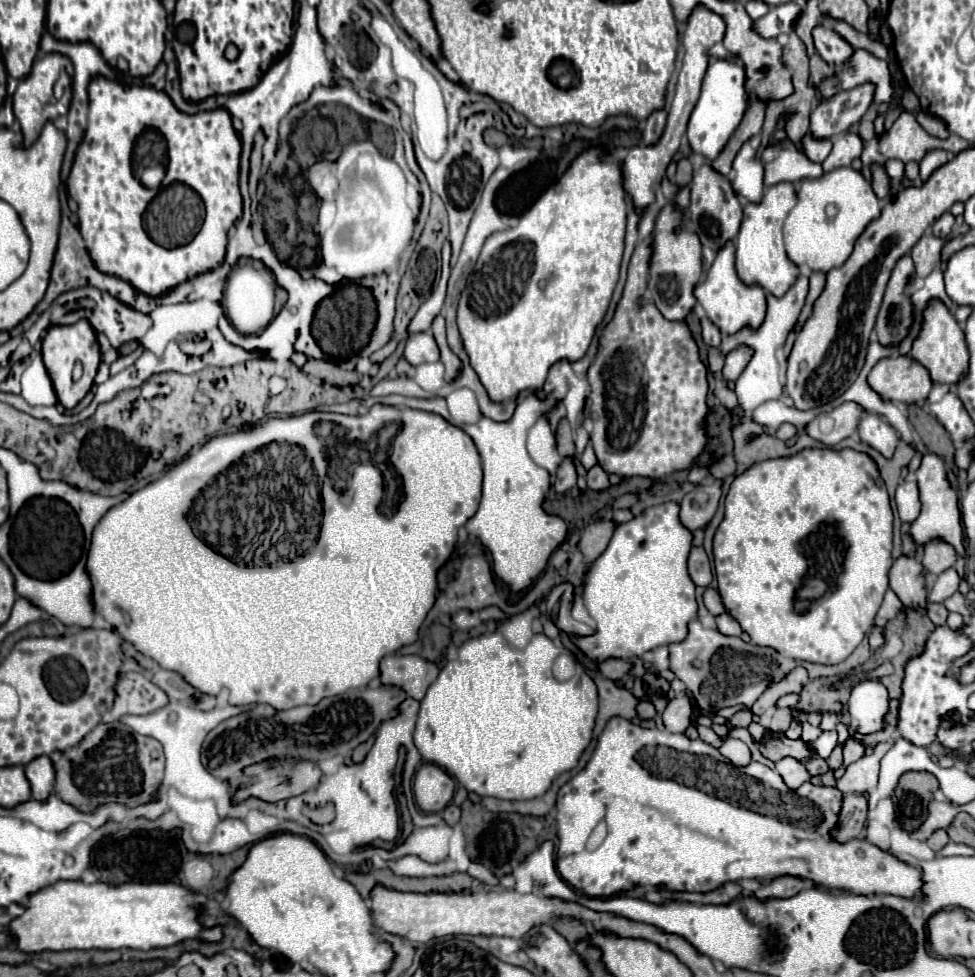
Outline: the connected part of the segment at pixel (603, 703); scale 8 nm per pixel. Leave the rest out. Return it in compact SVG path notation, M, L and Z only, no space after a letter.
M596 676L594 682L598 686L598 696L600 696L600 710L598 710L598 718L596 718L594 736L598 736L598 732L602 732L602 728L606 726L606 722L612 716L624 716L626 720L636 718L634 706L638 704L638 698L634 698L632 692L616 686L612 680L602 678L602 676Z

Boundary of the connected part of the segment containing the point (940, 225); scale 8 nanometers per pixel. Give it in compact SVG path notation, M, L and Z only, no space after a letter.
M944 212L944 214L934 222L932 234L934 234L936 238L948 238L950 232L952 232L952 228L954 228L954 216L952 216L950 212Z

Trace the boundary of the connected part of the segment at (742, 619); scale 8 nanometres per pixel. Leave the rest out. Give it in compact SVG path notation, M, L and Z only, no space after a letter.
M804 448L794 456L752 464L742 474L738 474L730 484L730 490L724 500L724 520L720 522L714 534L714 568L716 568L718 592L722 596L726 612L738 620L742 630L750 636L752 644L770 646L776 648L778 652L784 652L786 656L806 662L838 664L846 660L854 652L854 648L862 642L862 638L872 630L874 616L882 606L884 592L888 590L888 568L893 563L893 558L890 556L893 549L893 520L886 484L880 476L876 462L864 452L852 448L844 450Z

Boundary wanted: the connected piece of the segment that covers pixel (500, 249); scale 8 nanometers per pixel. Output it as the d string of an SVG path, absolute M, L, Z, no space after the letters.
M592 146L568 166L562 178L550 186L528 212L520 216L504 214L502 222L508 230L496 232L484 242L476 268L468 278L468 288L462 292L456 322L470 364L494 402L516 398L526 388L542 392L548 368L554 362L562 358L574 362L586 354L618 282L626 216L628 206L622 168L612 154Z

